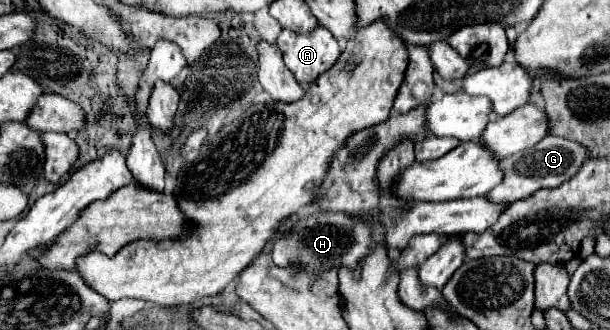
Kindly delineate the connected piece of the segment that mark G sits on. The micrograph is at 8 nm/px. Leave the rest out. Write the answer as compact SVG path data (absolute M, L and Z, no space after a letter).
M550 135L550 137L542 139L540 143L536 143L534 147L530 147L530 151L522 151L522 153L502 159L500 171L504 173L504 179L498 187L488 191L486 199L490 199L492 203L514 203L518 199L526 199L528 195L532 195L538 189L558 187L564 181L568 181L584 165L586 159L588 159L586 149L582 145Z

